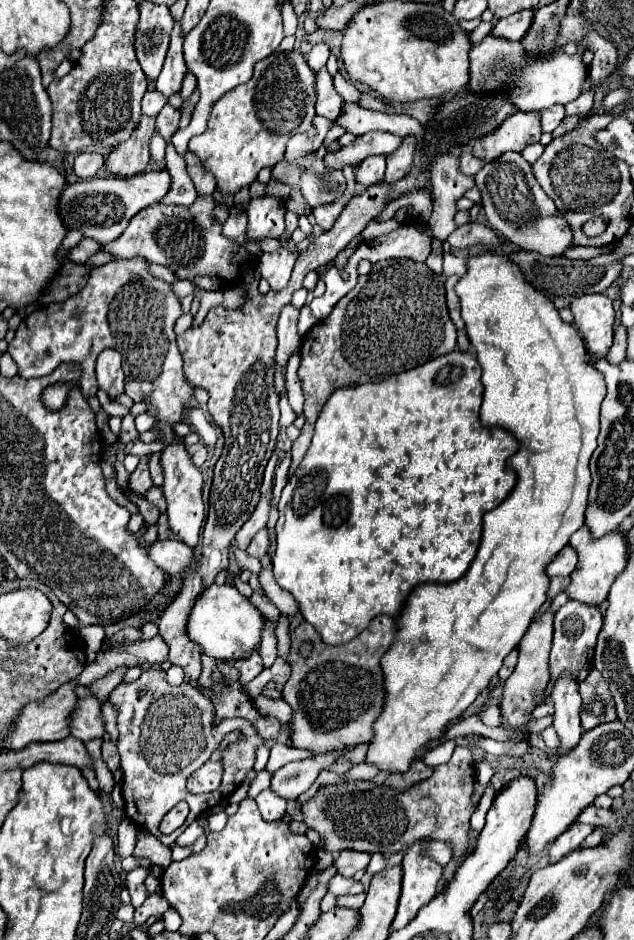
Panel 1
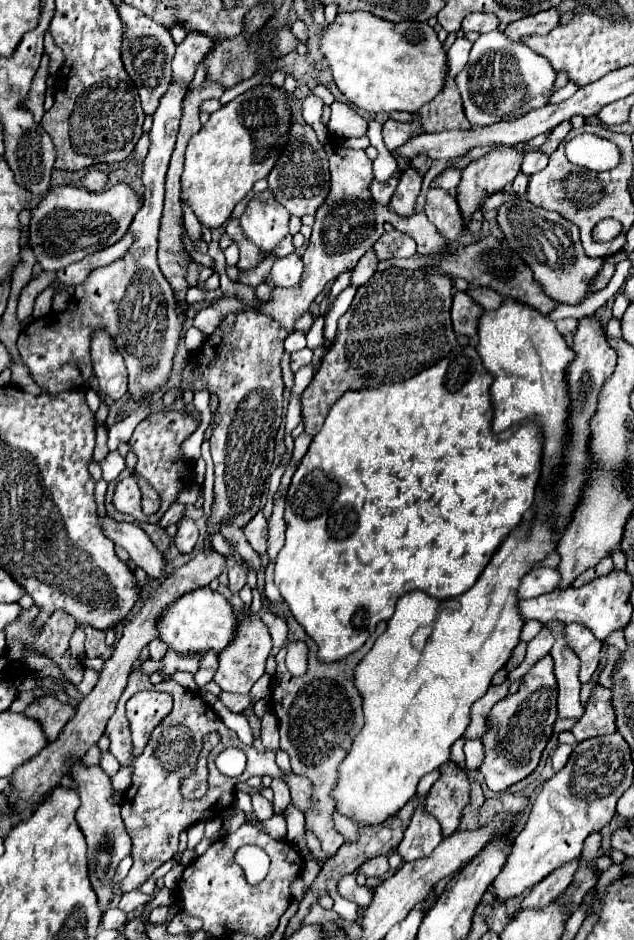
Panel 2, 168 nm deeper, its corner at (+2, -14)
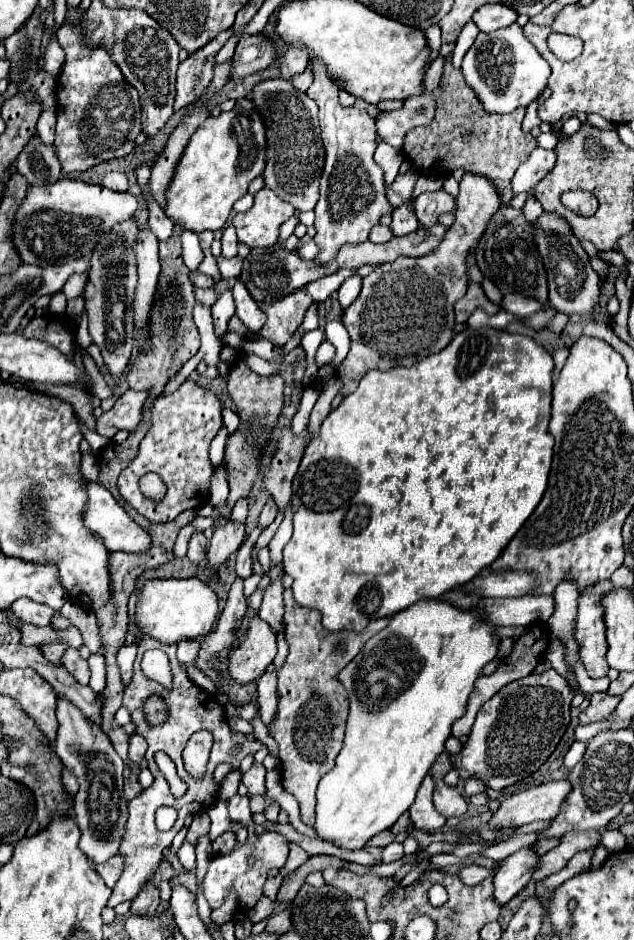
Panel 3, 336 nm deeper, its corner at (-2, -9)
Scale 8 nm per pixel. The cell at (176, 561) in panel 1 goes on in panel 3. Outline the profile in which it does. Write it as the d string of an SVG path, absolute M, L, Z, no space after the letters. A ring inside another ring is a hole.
M84 479L84 487L86 487L86 493L88 493L88 501L86 501L86 507L82 511L84 525L94 535L102 537L102 541L106 543L106 547L110 547L110 551L140 553L140 551L146 551L150 547L150 535L128 517L128 513L118 505L118 501L112 497L112 493L106 487L92 483L88 479Z

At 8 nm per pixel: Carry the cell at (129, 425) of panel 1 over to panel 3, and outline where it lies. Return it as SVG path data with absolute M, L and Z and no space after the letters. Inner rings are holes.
M184 381L174 393L162 395L152 407L152 427L140 443L138 457L122 471L118 479L118 489L122 497L146 519L154 523L174 521L182 511L196 509L210 499L210 477L214 465L210 461L208 449L216 433L222 429L222 401L216 393L200 387L196 381ZM146 473L158 473L166 485L166 495L162 501L146 499L140 493L138 479Z

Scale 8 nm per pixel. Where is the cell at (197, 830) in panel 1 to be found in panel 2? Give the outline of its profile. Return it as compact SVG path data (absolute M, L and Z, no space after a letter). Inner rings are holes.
M198 822L192 828L188 828L188 844L186 844L186 848L192 850L202 838L204 838L204 822Z

